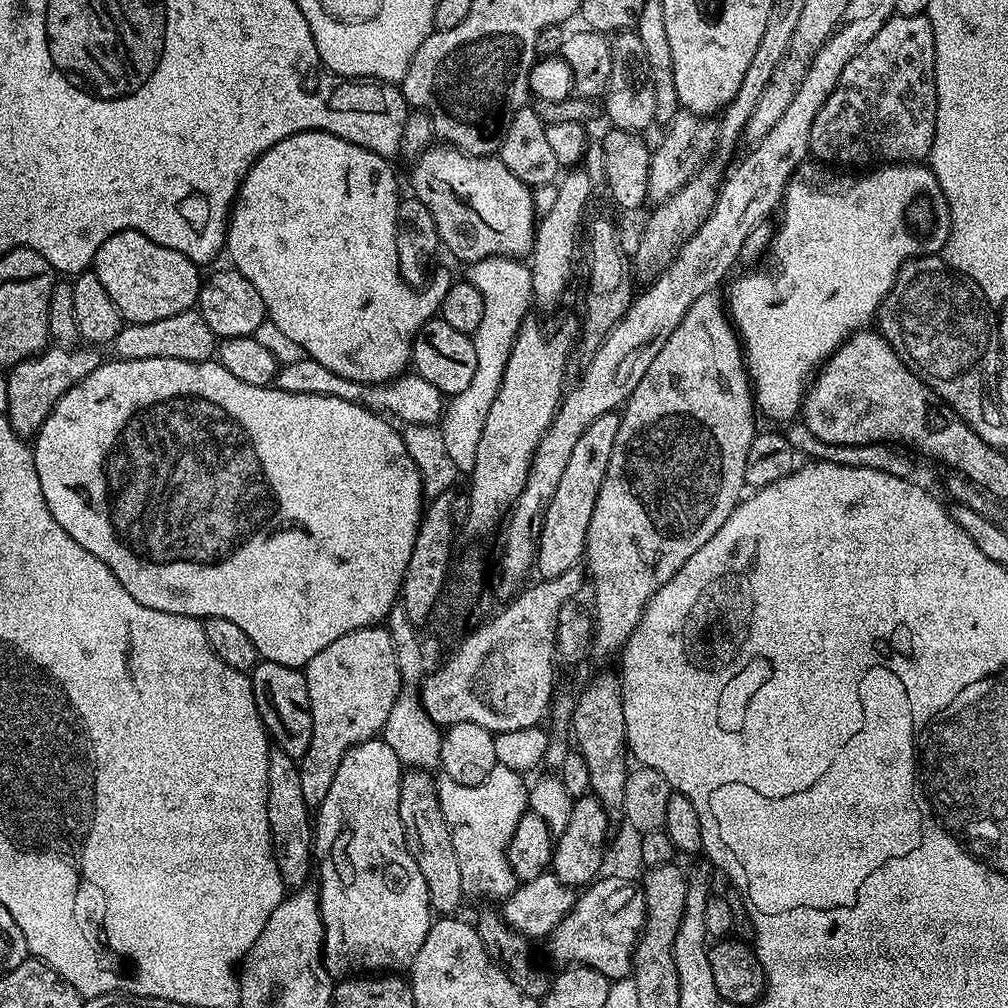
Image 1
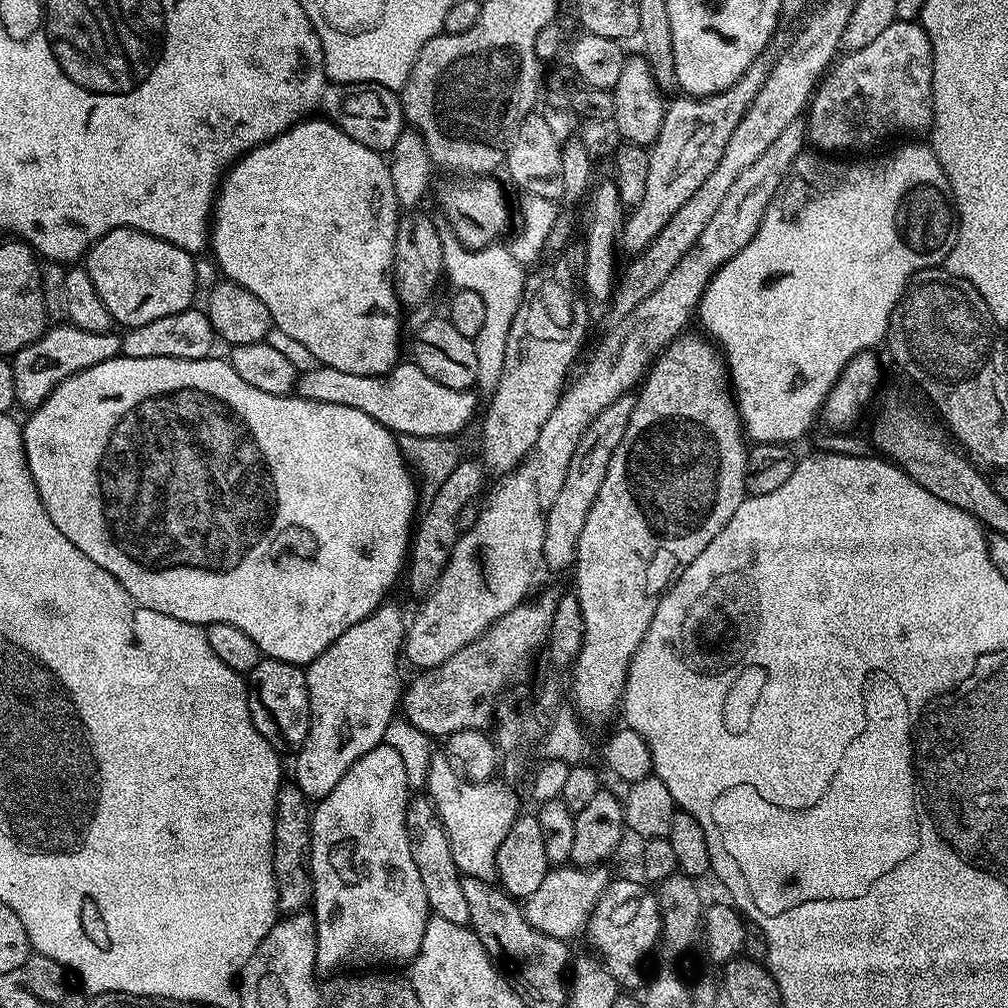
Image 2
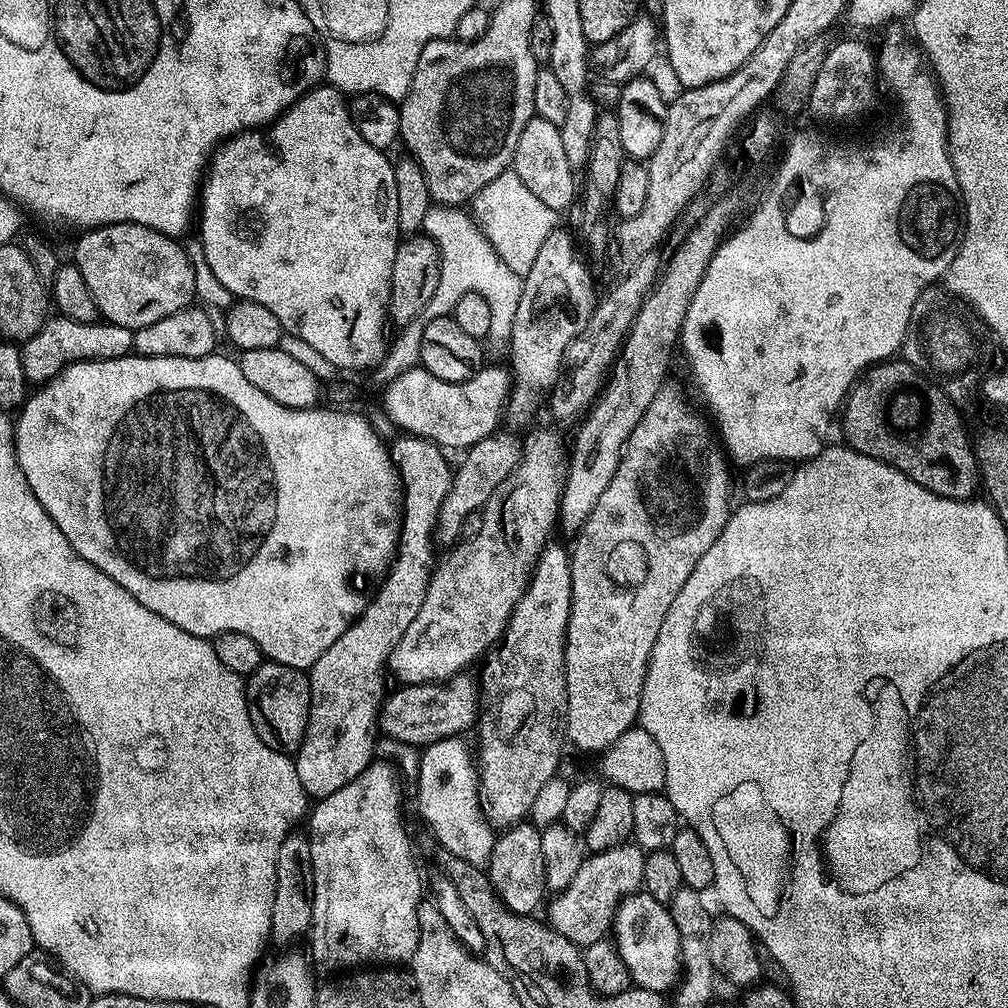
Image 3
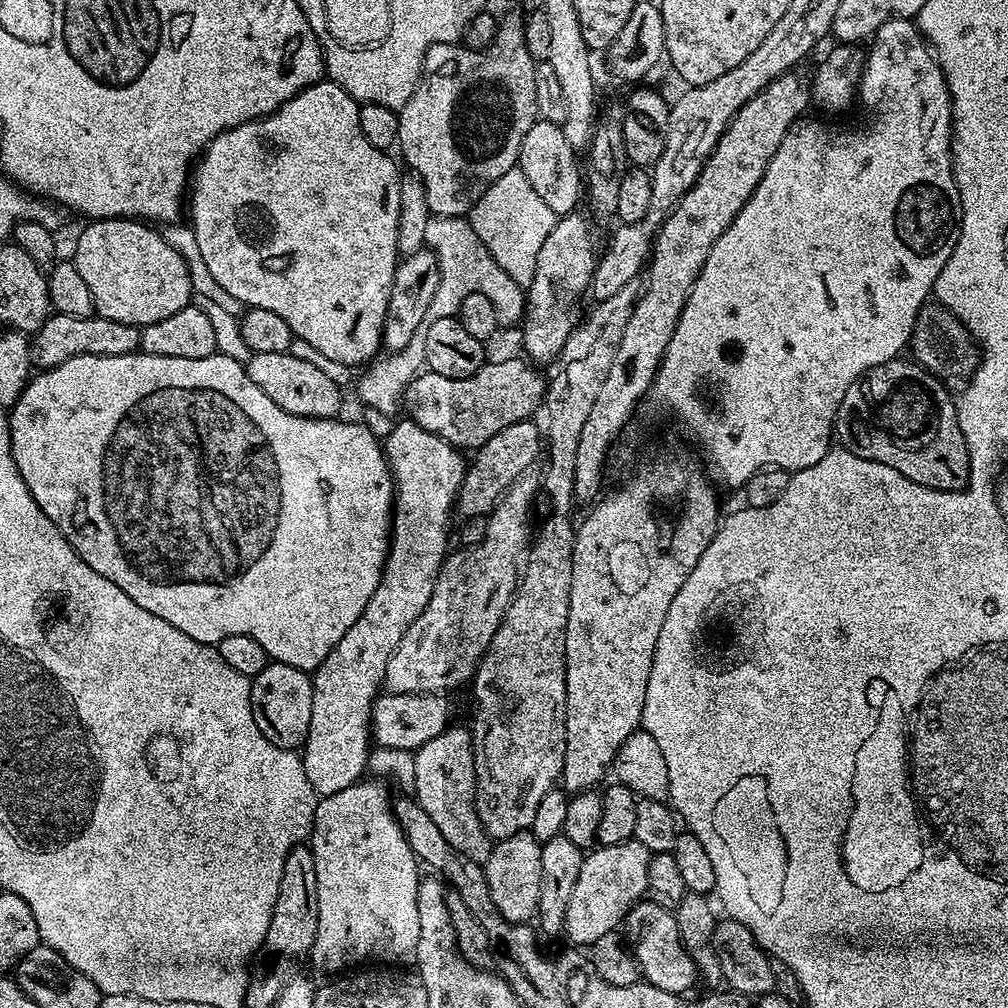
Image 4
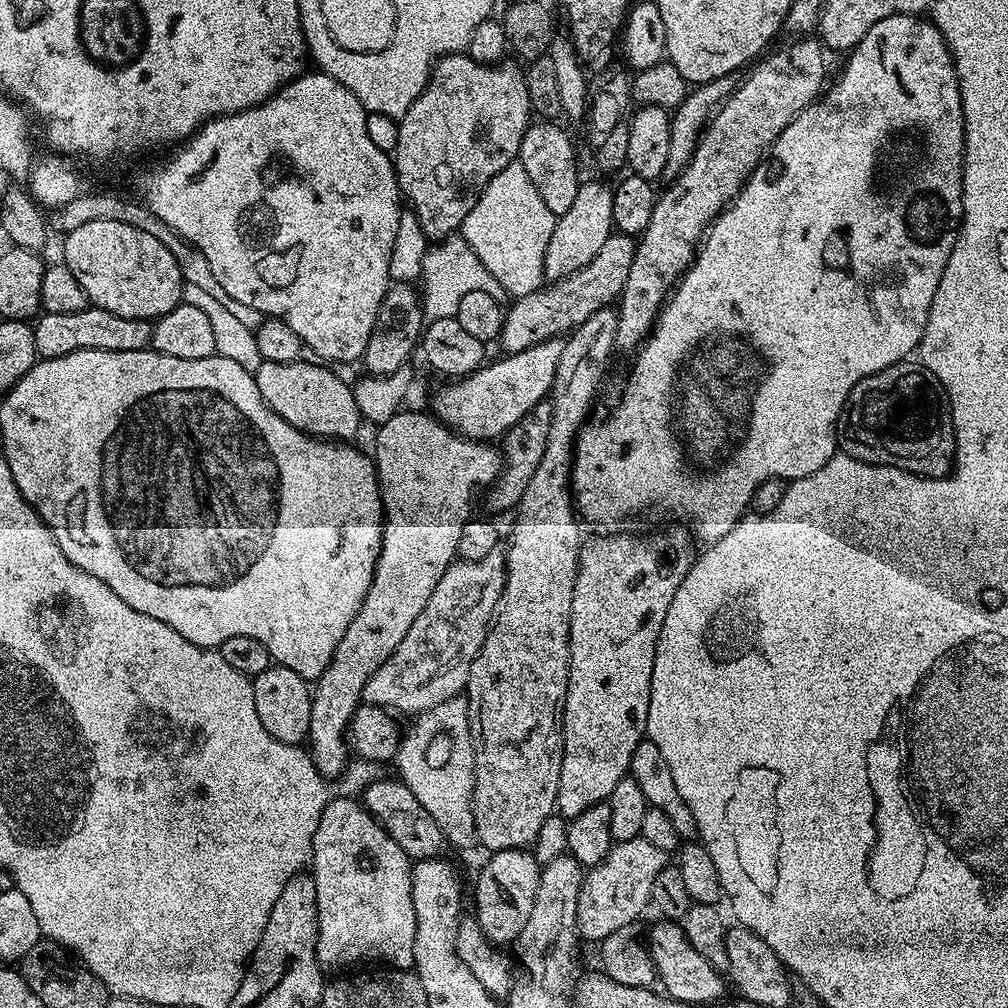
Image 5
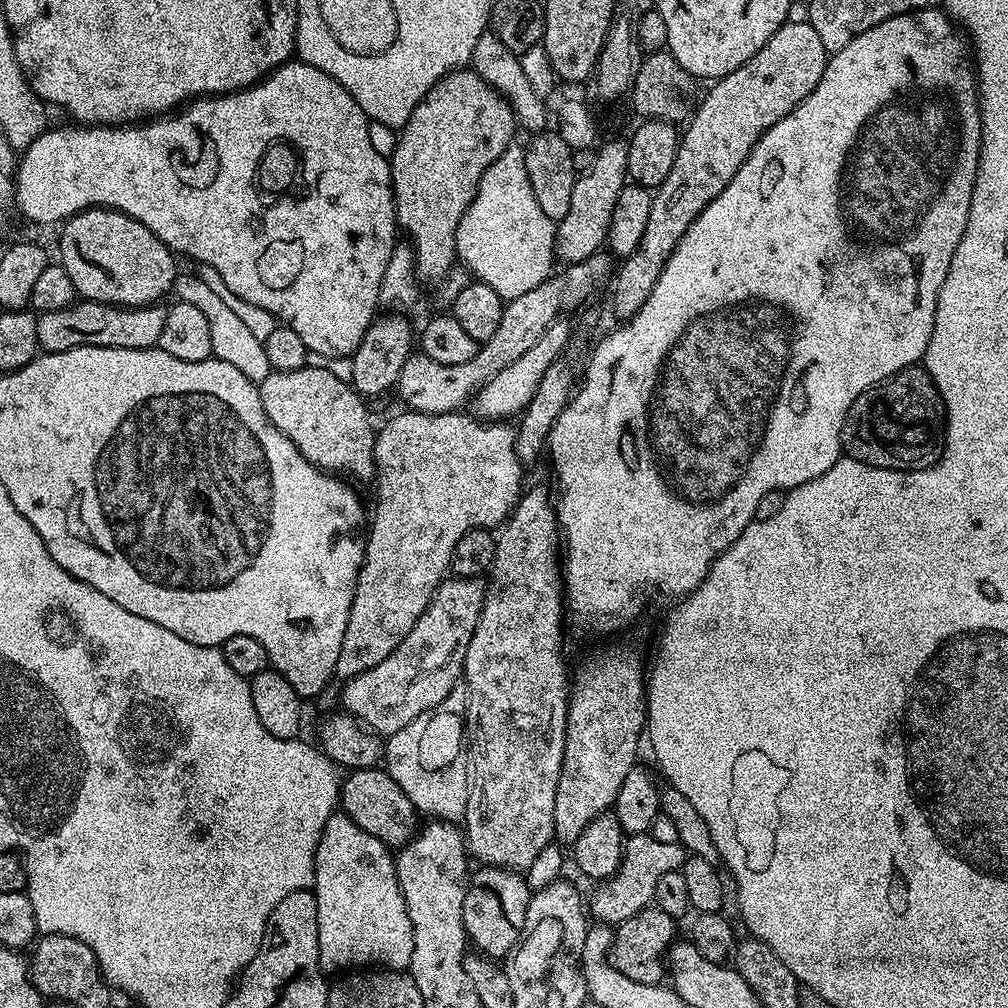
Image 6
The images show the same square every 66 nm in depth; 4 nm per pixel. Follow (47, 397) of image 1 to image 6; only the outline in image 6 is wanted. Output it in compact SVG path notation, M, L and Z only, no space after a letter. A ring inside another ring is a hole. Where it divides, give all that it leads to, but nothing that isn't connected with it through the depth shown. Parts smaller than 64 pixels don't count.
M81 299L66 310L50 310L36 316L38 342L44 352L65 352L82 346L99 348L154 348L162 338L168 308L147 304L145 308L120 308L116 304L99 304Z

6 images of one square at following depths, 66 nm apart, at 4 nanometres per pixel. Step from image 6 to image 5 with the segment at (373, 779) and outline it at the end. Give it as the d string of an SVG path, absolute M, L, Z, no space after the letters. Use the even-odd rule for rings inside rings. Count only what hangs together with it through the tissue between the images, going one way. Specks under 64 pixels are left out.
M385 778L376 781L362 793L362 803L367 808L368 813L402 846L402 850L407 854L409 860L434 860L445 855L444 851L449 851L448 839L444 836L442 826L434 822L434 817L428 813L426 806L414 798L414 793L408 789L404 781L399 778Z

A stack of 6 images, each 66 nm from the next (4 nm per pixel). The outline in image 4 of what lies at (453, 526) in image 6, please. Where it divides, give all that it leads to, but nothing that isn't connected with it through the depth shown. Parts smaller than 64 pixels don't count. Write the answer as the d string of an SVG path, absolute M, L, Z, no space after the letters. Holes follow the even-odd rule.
M404 418L401 424L393 426L392 433L386 438L383 437L382 447L384 457L388 460L388 468L392 471L394 489L392 539L388 545L388 560L384 563L384 573L378 582L378 590L374 590L370 602L366 602L366 610L362 610L358 622L354 622L354 626L350 626L350 630L346 630L346 634L338 638L338 642L328 651L323 662L311 673L314 706L310 706L310 730L308 737L304 739L302 759L306 778L317 797L346 790L346 786L361 779L368 767L372 703L384 683L386 662L390 662L402 634L406 634L414 618L418 618L418 614L426 610L426 602L430 602L436 576L449 551L448 515L453 515L456 491L460 489L466 467L466 460L460 457L463 455L457 449L447 444L442 437L422 430L422 426L418 426L410 418Z

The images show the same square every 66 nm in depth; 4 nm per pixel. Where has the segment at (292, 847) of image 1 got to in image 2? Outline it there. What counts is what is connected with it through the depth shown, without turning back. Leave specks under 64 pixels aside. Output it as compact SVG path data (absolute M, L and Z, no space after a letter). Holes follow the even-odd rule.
M295 782L280 785L276 799L272 861L279 911L284 914L305 911L312 902L312 814L310 802Z

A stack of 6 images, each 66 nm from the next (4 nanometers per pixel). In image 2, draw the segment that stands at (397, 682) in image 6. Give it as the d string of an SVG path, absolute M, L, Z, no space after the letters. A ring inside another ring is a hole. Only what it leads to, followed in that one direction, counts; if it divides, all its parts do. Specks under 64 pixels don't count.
M795 122L786 126L774 142L770 142L770 147L754 161L747 170L739 175L734 181L734 186L730 186L726 198L722 201L722 206L718 206L718 211L710 222L706 222L706 230L694 242L694 246L678 262L664 282L638 306L634 306L632 313L623 321L621 328L616 328L600 345L596 348L596 353L592 356L592 361L584 368L584 373L573 379L571 384L560 396L558 406L554 406L550 418L546 418L542 430L538 433L538 442L528 451L528 457L517 466L513 472L507 473L504 480L492 493L487 493L488 501L482 504L478 514L478 522L470 526L470 530L459 533L456 537L456 545L452 551L450 562L442 574L442 578L436 583L435 588L428 593L424 604L420 608L420 613L416 617L411 617L410 623L406 628L402 656L416 667L416 670L431 670L446 662L458 650L470 646L479 636L488 629L494 622L514 606L523 604L529 599L532 583L536 580L536 571L544 564L544 551L542 542L546 534L546 518L550 514L550 508L554 506L554 498L558 498L558 490L562 490L562 481L566 478L566 470L570 470L570 458L574 458L574 450L578 450L578 442L582 434L618 398L629 395L641 383L648 369L652 367L657 356L685 331L688 319L693 319L697 311L702 294L706 286L711 282L712 275L720 269L730 258L737 256L745 246L754 238L762 218L766 214L766 206L774 198L782 178L788 170L794 158L806 148L806 128L803 123Z

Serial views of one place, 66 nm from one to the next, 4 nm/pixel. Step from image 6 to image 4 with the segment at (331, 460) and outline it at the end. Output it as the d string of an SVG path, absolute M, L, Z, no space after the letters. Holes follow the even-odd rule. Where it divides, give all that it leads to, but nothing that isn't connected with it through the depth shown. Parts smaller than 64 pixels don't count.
M289 351L275 352L274 354L262 354L253 352L246 360L248 377L270 402L282 406L295 416L319 416L321 418L332 418L337 415L340 408L340 394L342 388L334 381L326 378L317 367L309 362L302 362L299 358L294 358Z

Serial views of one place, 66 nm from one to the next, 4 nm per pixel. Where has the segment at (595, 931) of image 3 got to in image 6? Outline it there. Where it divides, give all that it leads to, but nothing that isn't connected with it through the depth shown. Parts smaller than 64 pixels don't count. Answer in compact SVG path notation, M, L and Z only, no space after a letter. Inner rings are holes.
M648 832L629 835L624 842L620 869L616 871L615 876L603 881L597 887L600 889L592 896L591 915L593 917L596 915L595 919L599 923L615 926L621 924L626 918L638 914L653 903L654 886L658 886L658 881L666 874L681 871L685 859L686 853L681 843L658 842L658 838L654 838Z

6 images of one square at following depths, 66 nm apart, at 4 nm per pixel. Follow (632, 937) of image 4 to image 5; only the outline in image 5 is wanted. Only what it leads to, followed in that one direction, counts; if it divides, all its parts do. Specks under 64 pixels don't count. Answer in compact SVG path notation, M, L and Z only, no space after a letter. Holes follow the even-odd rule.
M661 919L654 932L648 936L649 952L656 967L659 983L664 983L663 991L673 1000L690 1002L694 1006L710 1006L725 995L726 980L721 969L710 966L694 946L690 946L690 938L686 938L683 927L679 923Z

